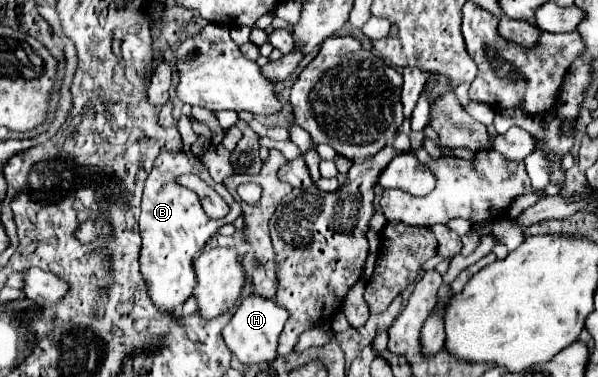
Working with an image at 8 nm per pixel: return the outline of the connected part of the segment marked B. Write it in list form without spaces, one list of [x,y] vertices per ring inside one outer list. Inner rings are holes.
[[[162,153],[156,159],[154,169],[150,171],[146,179],[144,197],[142,197],[140,271],[148,285],[148,295],[152,297],[158,311],[164,315],[172,315],[192,295],[194,285],[196,285],[196,277],[192,269],[194,255],[204,249],[204,243],[214,233],[218,233],[222,225],[232,223],[236,217],[242,215],[240,205],[232,197],[224,197],[230,207],[230,213],[222,219],[208,217],[202,205],[198,203],[198,195],[186,187],[180,187],[174,181],[182,173],[194,173],[200,179],[204,179],[212,189],[216,189],[206,167],[192,153]]]

